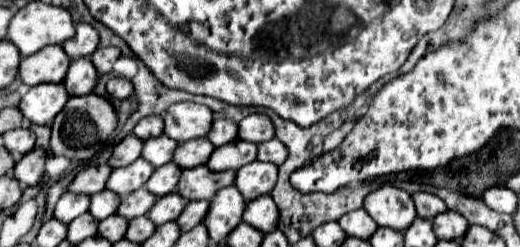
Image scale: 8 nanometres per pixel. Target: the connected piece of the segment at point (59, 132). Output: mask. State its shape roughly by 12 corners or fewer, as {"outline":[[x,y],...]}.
{"outline":[[70,97],[52,123],[50,149],[90,161],[110,141],[110,99]]}

